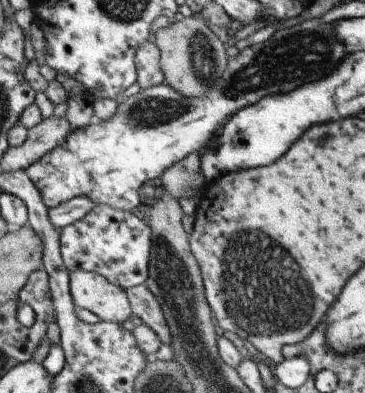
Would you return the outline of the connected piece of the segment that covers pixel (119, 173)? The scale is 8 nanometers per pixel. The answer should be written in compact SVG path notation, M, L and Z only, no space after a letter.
M314 17L291 28L276 31L261 44L244 48L230 59L228 69L200 97L185 96L166 83L140 89L137 94L120 102L118 111L111 118L74 130L56 149L33 163L27 169L28 175L49 208L58 207L78 196L88 196L97 205L106 204L123 210L136 209L136 205L140 205L142 201L140 189L144 183L160 178L167 169L191 153L200 151L207 145L210 147L210 141L216 139L220 129L236 111L258 103L266 95L288 93L302 87L306 81L320 79L318 75L332 73L334 67L338 67L338 61L343 61L348 55L346 47L336 35L334 24L335 22L322 23L318 17Z

